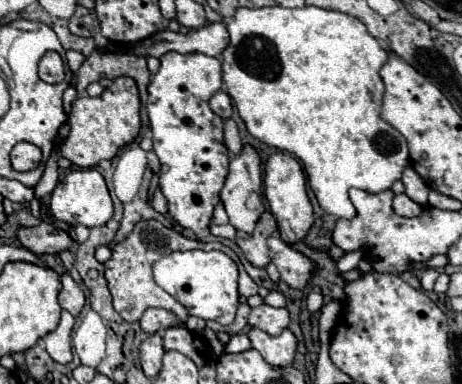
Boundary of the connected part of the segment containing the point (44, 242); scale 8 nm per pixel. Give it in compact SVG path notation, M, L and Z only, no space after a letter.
M46 222L32 228L18 228L16 238L24 248L28 248L34 254L58 254L62 250L68 250L72 244L66 232L56 230L52 224Z

